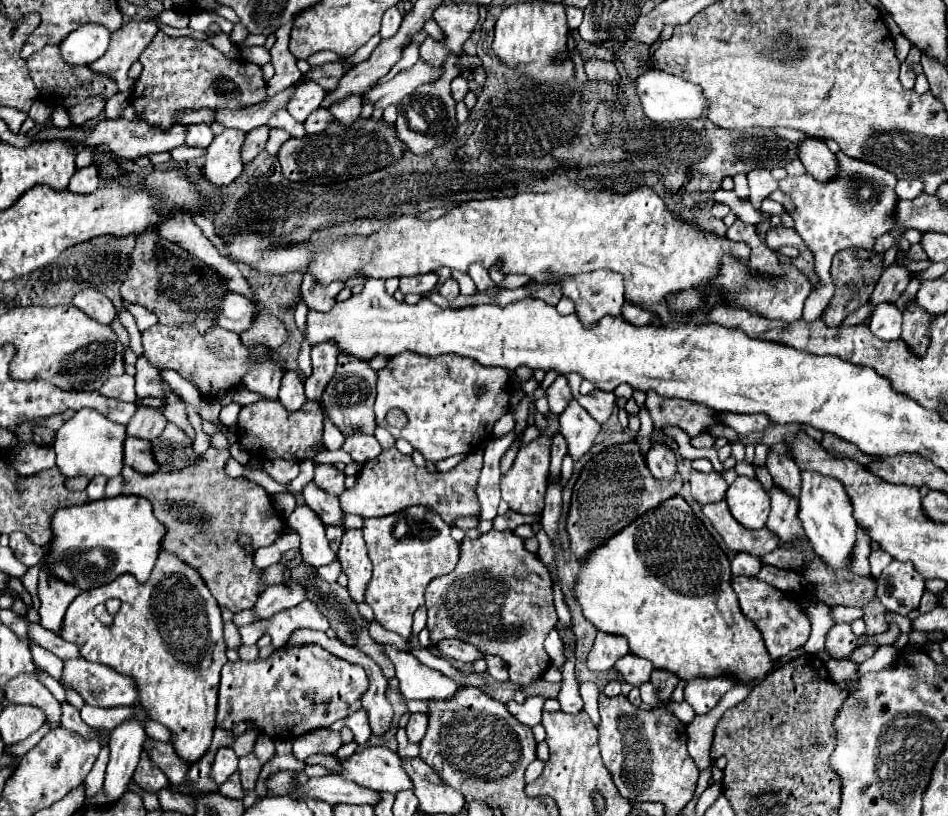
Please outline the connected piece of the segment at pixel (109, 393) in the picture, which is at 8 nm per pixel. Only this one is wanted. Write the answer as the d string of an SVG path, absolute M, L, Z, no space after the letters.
M121 374L115 378L107 378L107 382L99 388L99 392L107 398L123 400L123 402L135 402L135 380L129 378L129 374Z

